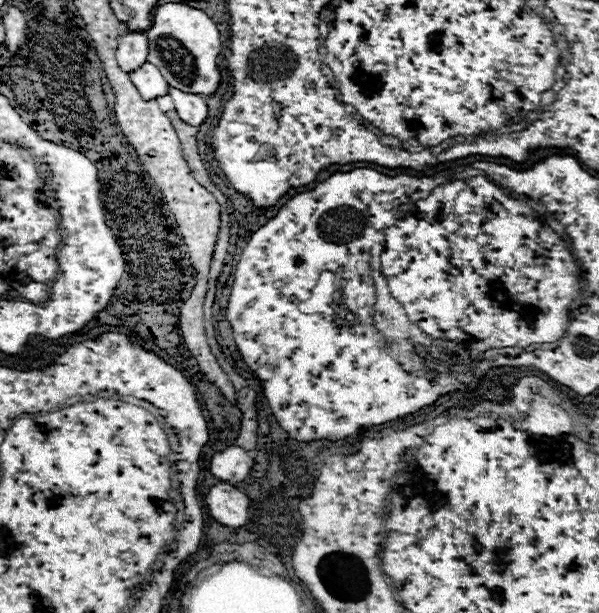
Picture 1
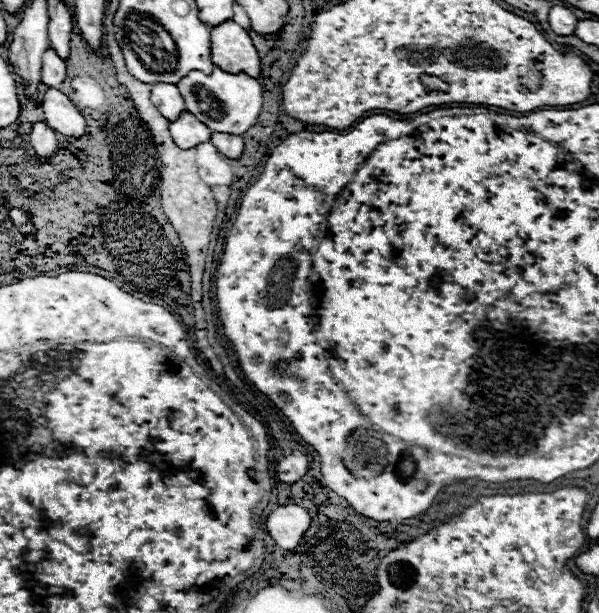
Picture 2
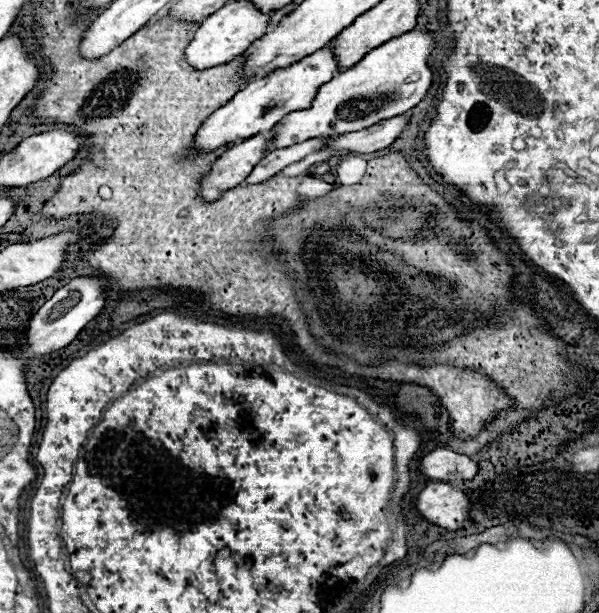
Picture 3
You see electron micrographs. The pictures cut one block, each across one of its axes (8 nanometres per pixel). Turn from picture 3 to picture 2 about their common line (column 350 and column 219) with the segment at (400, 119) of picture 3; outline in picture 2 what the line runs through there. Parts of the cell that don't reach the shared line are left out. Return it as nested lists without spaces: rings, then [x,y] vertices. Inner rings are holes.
[[[212,132],[212,140],[210,140],[216,150],[226,156],[226,158],[238,158],[244,150],[244,140],[242,136],[234,136],[234,134],[222,134],[222,132]]]

